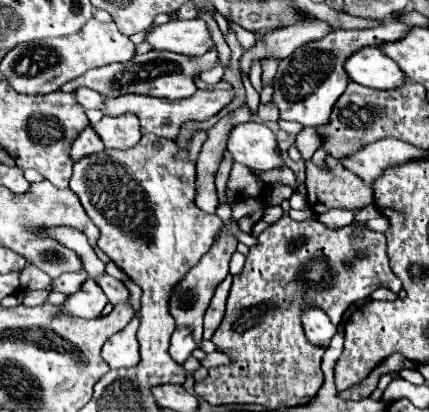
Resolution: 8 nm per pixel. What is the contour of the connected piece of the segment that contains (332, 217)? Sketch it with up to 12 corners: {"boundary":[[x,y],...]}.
{"boundary":[[329,209],[317,219],[337,229],[349,225],[359,209]]}

